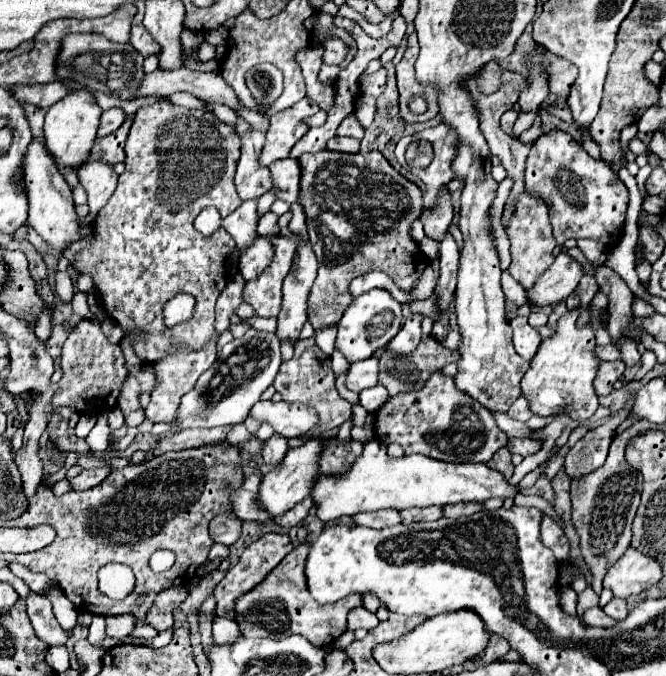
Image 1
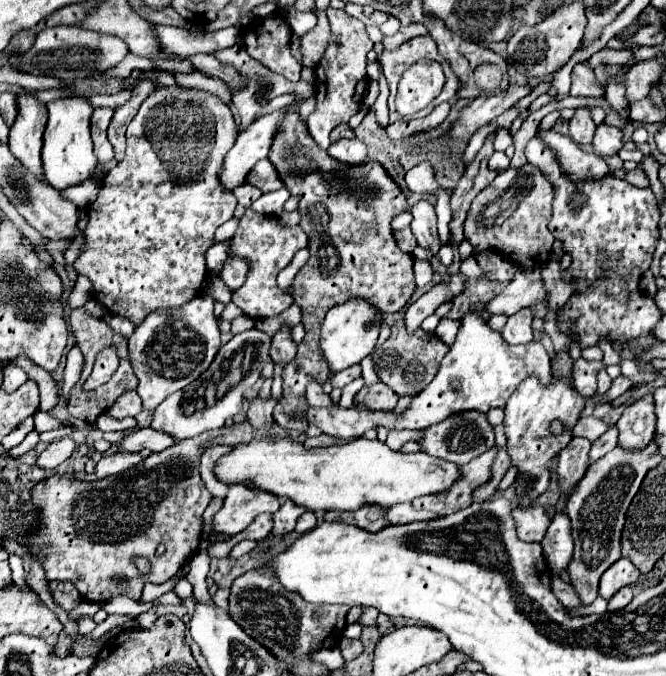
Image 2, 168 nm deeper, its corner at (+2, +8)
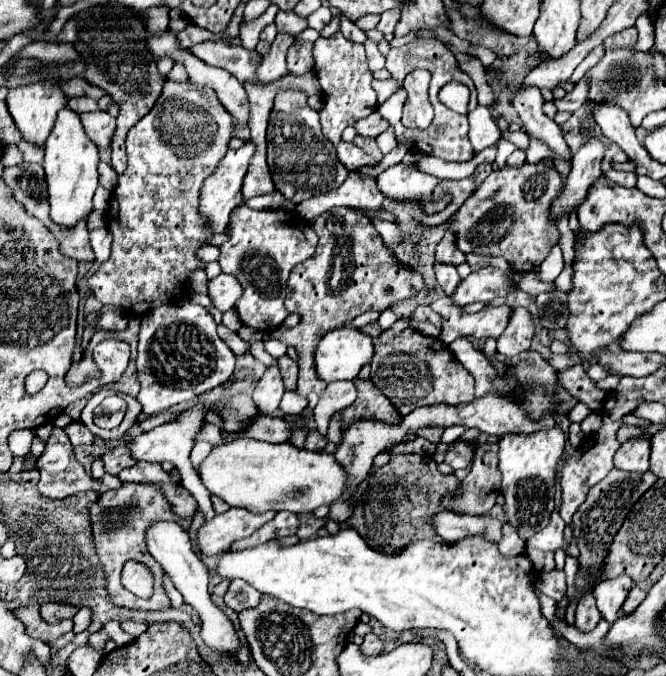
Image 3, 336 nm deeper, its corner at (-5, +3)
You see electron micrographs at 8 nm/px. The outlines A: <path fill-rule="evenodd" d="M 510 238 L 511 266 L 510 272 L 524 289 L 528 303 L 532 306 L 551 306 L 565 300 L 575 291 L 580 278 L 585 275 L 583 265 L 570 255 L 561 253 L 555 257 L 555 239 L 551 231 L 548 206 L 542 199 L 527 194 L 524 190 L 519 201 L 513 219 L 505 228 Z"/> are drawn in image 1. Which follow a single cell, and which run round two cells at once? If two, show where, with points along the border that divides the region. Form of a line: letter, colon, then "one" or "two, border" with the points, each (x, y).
A: two, border (555, 257), (551, 265), (527, 290)

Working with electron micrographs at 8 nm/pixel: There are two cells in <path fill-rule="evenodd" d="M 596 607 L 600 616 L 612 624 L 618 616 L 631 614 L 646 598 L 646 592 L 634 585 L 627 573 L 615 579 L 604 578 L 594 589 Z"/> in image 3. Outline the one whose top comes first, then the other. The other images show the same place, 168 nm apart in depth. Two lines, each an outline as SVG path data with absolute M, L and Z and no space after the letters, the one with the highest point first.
M627 573L617 575L615 579L604 578L594 589L596 607L600 616L605 621L612 622L621 616L620 609L623 607L629 591L634 586L634 581Z
M634 585L633 588L629 591L627 599L623 604L623 607L620 609L621 616L631 614L631 612L635 611L637 606L643 602L643 599L646 598L646 592L638 588L637 585Z

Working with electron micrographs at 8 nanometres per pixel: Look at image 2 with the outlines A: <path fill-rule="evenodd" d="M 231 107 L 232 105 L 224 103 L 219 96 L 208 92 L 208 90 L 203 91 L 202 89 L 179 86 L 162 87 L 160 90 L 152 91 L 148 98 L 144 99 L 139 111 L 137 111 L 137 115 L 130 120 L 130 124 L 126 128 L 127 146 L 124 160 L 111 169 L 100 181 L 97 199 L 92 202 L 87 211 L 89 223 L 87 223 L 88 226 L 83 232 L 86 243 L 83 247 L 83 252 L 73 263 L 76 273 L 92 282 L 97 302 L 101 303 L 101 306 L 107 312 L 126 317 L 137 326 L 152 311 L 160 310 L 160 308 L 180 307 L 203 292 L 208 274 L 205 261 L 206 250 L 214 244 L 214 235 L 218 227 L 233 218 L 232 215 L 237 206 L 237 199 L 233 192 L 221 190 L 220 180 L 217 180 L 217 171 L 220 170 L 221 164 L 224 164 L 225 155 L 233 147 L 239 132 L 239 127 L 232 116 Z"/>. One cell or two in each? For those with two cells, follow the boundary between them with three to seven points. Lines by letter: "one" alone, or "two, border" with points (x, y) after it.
A: one

